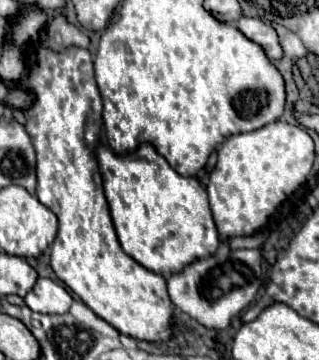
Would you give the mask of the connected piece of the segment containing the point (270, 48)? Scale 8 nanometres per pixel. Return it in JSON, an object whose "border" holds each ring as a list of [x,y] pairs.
{"border":[[[242,17],[234,25],[244,37],[258,43],[264,49],[264,53],[266,53],[266,57],[270,61],[280,61],[282,59],[284,53],[282,53],[282,49],[278,45],[278,35],[270,25],[266,25],[260,19],[250,19],[250,17]]]}

